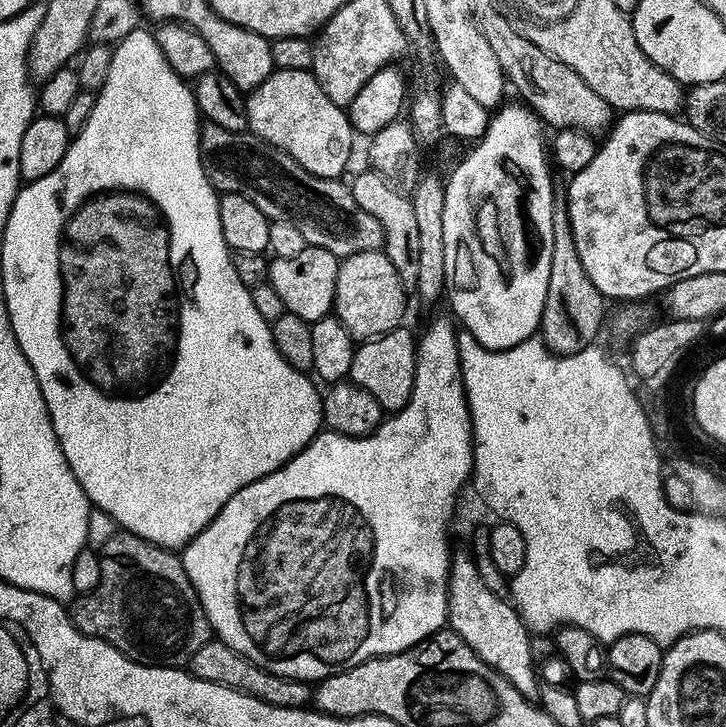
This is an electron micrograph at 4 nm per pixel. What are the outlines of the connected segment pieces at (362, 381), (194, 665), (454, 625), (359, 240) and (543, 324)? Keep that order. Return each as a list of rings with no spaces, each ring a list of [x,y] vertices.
[[[401,326],[381,336],[373,336],[370,340],[357,343],[354,362],[350,362],[348,371],[351,383],[362,386],[362,390],[374,394],[385,413],[402,411],[408,399],[412,397],[416,377],[417,343],[417,337],[414,332],[412,336],[408,326]]]
[[[210,639],[202,650],[196,651],[190,661],[190,671],[193,676],[202,678],[206,682],[221,684],[227,688],[236,688],[248,696],[256,696],[262,702],[279,708],[308,708],[314,700],[314,688],[311,683],[302,680],[291,680],[278,674],[270,674],[262,670],[254,662],[250,662],[242,654],[230,650],[218,639]]]
[[[464,550],[451,557],[448,570],[448,619],[447,627],[457,632],[498,674],[502,674],[523,696],[532,698],[538,692],[538,668],[532,664],[532,640],[530,629],[520,617],[519,611],[505,597],[493,594],[482,582],[478,566],[471,551]]]
[[[205,123],[201,127],[200,155],[204,157],[208,181],[217,193],[233,192],[250,198],[271,221],[292,220],[309,246],[330,250],[338,258],[384,248],[385,228],[374,214],[366,214],[358,206],[351,187],[343,179],[310,174],[310,170],[273,144],[261,143],[247,131],[222,130],[217,124]]]
[[[564,198],[553,199],[554,206],[554,246],[550,250],[550,282],[546,286],[546,302],[542,310],[540,319],[539,335],[551,352],[558,356],[569,356],[575,352],[580,352],[583,348],[589,347],[592,340],[600,332],[600,327],[604,324],[604,304],[606,298],[596,289],[594,282],[590,282],[590,274],[586,274],[586,269],[582,266],[582,258],[578,256],[578,246],[574,244],[574,234],[570,226],[568,217],[568,202]]]

